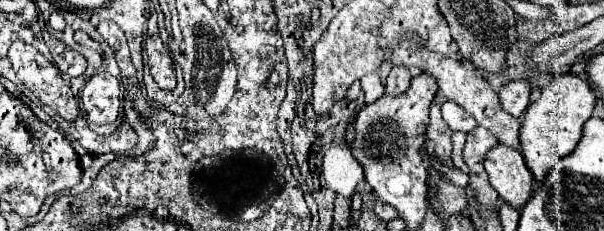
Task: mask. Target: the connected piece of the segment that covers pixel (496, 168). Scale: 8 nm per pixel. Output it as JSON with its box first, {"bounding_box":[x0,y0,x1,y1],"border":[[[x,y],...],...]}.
{"bounding_box":[484,143,534,209],"border":[[[498,143],[486,153],[484,169],[490,177],[490,185],[508,205],[520,209],[532,197],[534,177],[526,169],[520,151]]]}

